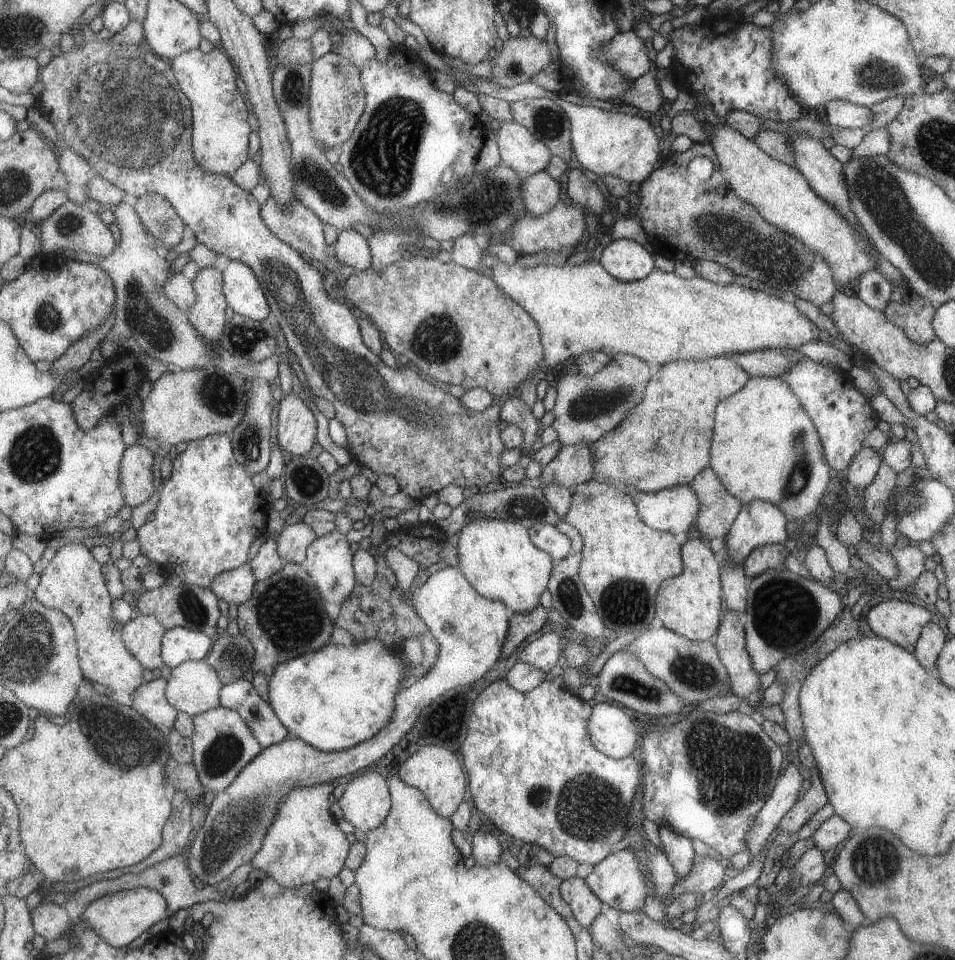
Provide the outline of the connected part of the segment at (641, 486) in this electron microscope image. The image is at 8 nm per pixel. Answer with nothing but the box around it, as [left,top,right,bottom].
[589,357,749,493]

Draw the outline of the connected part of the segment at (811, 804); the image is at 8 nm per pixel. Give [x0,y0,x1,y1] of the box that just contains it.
[777,772,828,833]

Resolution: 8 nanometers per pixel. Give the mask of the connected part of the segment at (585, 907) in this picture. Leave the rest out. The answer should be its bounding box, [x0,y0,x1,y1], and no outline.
[560,876,601,929]

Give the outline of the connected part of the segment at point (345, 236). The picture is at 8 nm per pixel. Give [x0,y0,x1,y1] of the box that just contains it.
[334,229,370,272]

